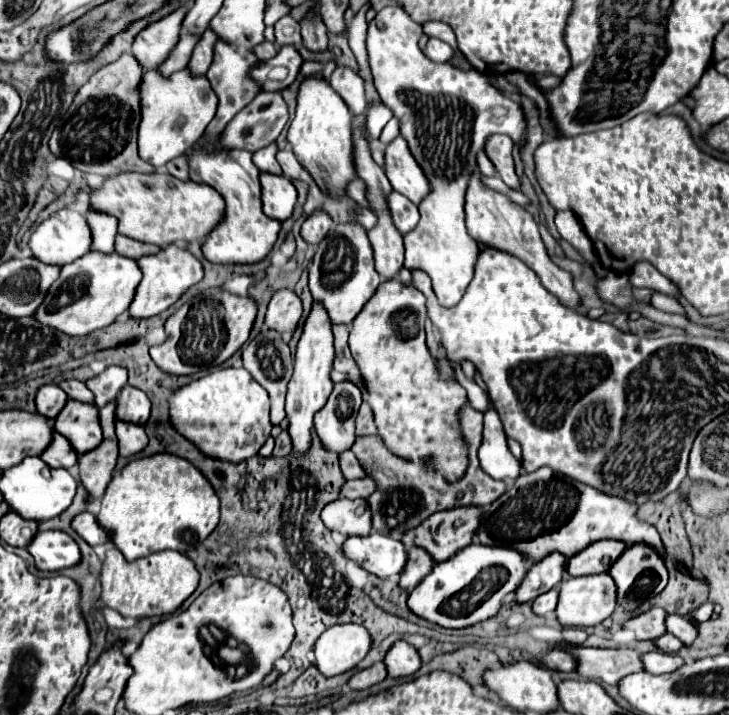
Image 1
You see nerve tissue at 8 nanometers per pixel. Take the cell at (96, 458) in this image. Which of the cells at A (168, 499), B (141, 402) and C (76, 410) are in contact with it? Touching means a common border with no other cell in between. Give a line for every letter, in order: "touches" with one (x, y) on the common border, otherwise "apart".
A: touches (107, 486)
B: touches (113, 411)
C: touches (102, 434)

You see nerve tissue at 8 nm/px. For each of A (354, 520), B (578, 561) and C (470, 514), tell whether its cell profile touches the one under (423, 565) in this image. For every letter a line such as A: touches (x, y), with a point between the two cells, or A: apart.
A: apart
B: apart
C: touches (424, 550)

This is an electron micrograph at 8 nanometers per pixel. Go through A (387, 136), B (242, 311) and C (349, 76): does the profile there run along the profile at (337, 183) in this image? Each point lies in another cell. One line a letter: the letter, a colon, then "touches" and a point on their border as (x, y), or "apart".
A: apart
B: apart
C: touches (341, 98)

